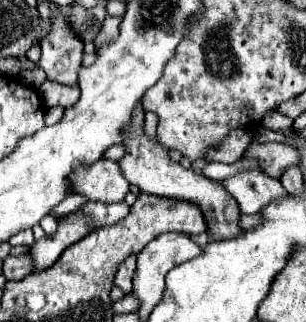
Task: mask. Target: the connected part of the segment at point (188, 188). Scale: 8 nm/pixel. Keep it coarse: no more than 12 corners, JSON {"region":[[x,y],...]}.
{"region":[[133,114],[125,178],[143,194],[199,206],[213,240],[237,238],[235,198],[147,140]]}

